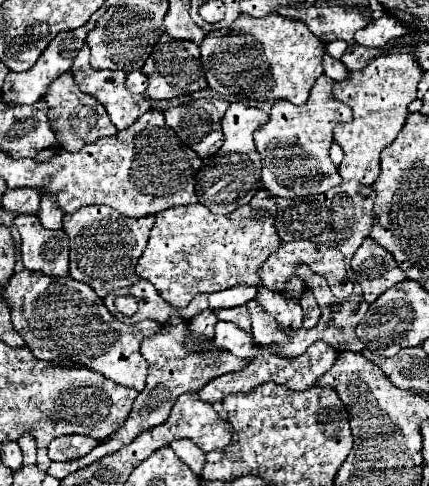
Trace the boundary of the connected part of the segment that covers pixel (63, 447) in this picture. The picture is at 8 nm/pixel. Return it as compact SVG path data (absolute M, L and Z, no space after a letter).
M69 434L69 436L59 436L49 444L49 458L55 462L65 462L65 460L75 460L85 454L89 454L99 440L87 438L81 434Z

